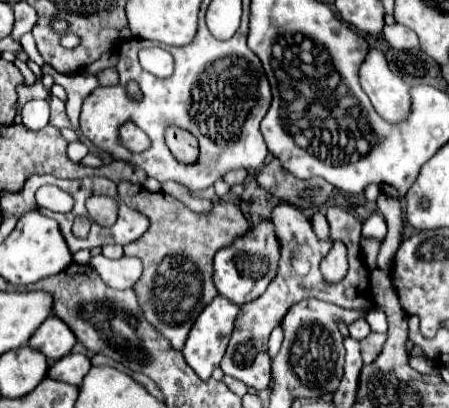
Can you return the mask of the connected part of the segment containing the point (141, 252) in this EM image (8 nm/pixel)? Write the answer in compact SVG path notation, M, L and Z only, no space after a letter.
M121 181L117 187L121 201L145 211L151 221L149 231L141 235L141 239L123 247L125 255L139 257L145 267L137 287L133 287L141 299L145 319L149 319L149 323L153 323L173 347L183 349L193 321L219 295L211 279L215 251L243 235L249 229L249 221L233 203L217 201L209 213L193 213L169 193L151 193L129 181Z

